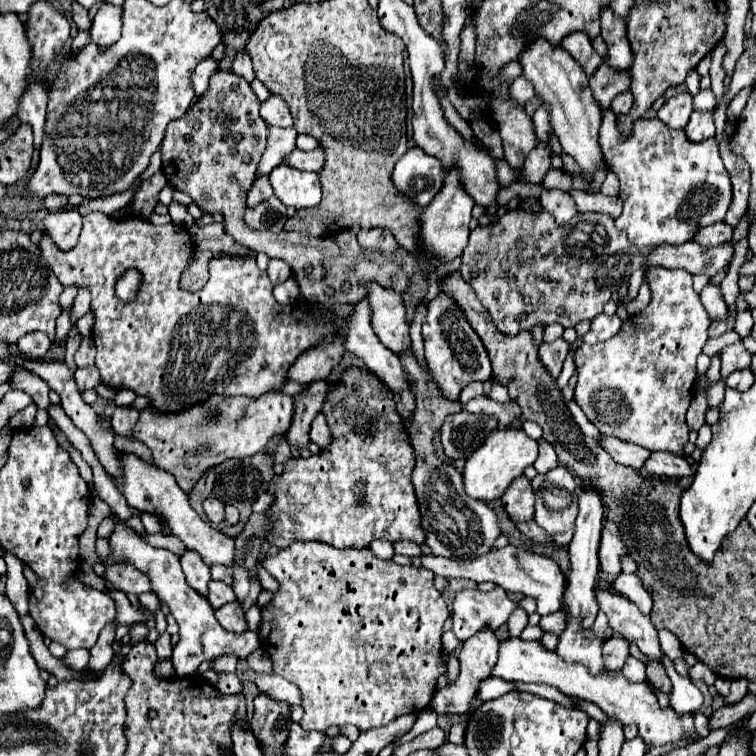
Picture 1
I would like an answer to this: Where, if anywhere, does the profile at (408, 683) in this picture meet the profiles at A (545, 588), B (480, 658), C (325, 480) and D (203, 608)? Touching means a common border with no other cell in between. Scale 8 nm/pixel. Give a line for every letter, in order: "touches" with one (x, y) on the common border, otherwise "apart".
A: touches (429, 570)
B: touches (431, 698)
C: touches (325, 542)
D: touches (259, 639)

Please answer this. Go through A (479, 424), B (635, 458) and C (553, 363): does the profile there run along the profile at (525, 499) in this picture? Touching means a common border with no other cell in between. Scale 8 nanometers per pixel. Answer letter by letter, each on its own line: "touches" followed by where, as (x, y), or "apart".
A: apart
B: apart
C: apart

